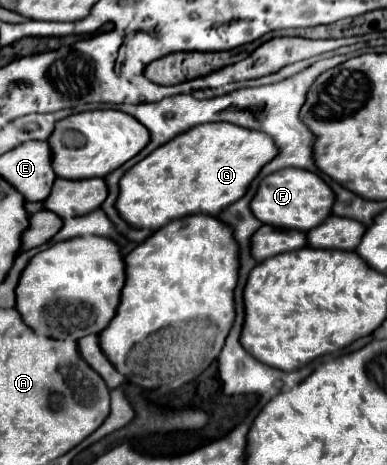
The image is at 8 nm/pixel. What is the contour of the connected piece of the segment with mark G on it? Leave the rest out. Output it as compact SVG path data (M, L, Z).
M227 122L199 124L185 134L153 150L147 158L129 168L119 182L115 208L133 228L159 230L171 220L207 214L217 216L227 204L237 202L259 170L277 156L273 140Z

